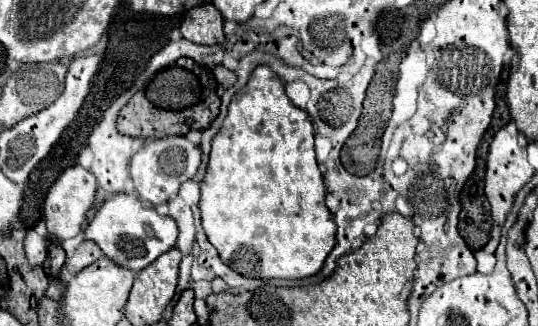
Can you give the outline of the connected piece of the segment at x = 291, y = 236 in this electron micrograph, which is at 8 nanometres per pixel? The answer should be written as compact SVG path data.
M258 66L248 84L242 88L242 92L238 96L232 98L230 106L228 106L228 114L224 118L224 124L220 128L220 132L214 136L212 140L212 152L210 152L210 160L208 160L208 168L204 174L204 180L200 182L200 212L202 212L202 228L210 240L210 244L218 250L222 262L226 266L230 266L234 272L246 276L246 278L288 278L288 280L296 280L296 278L310 278L314 276L326 256L332 252L332 248L336 246L336 224L332 220L330 210L326 208L324 196L326 196L326 188L324 188L324 180L322 180L322 172L318 168L316 156L314 156L314 128L312 122L308 118L308 114L300 108L296 108L290 98L284 92L284 84L280 82L280 78L270 72L270 68Z

